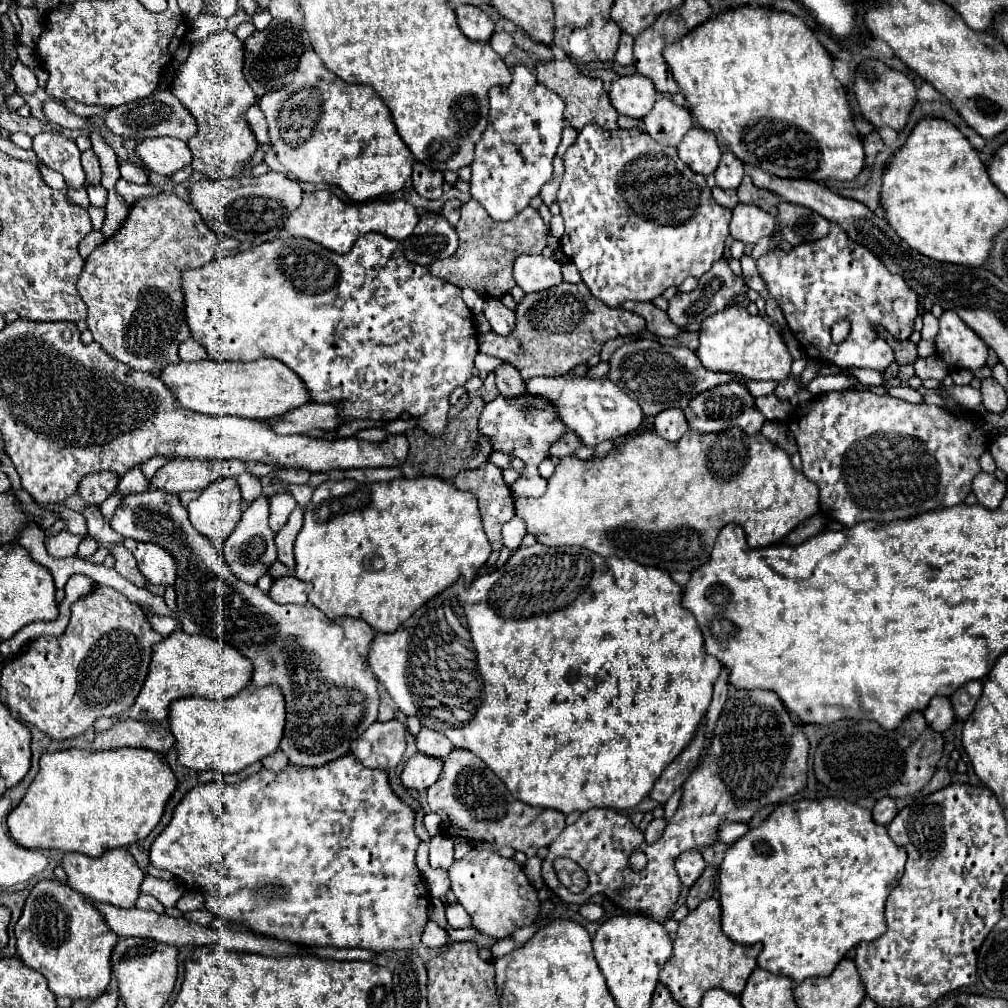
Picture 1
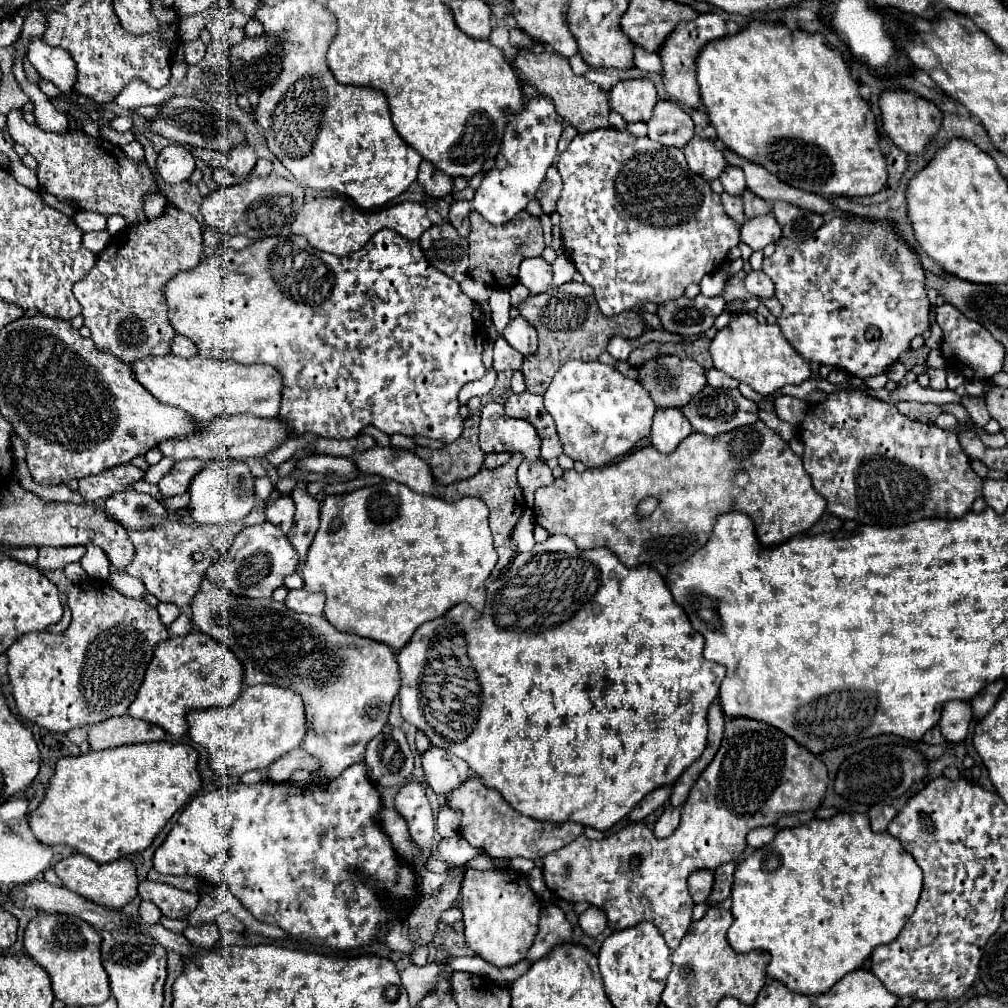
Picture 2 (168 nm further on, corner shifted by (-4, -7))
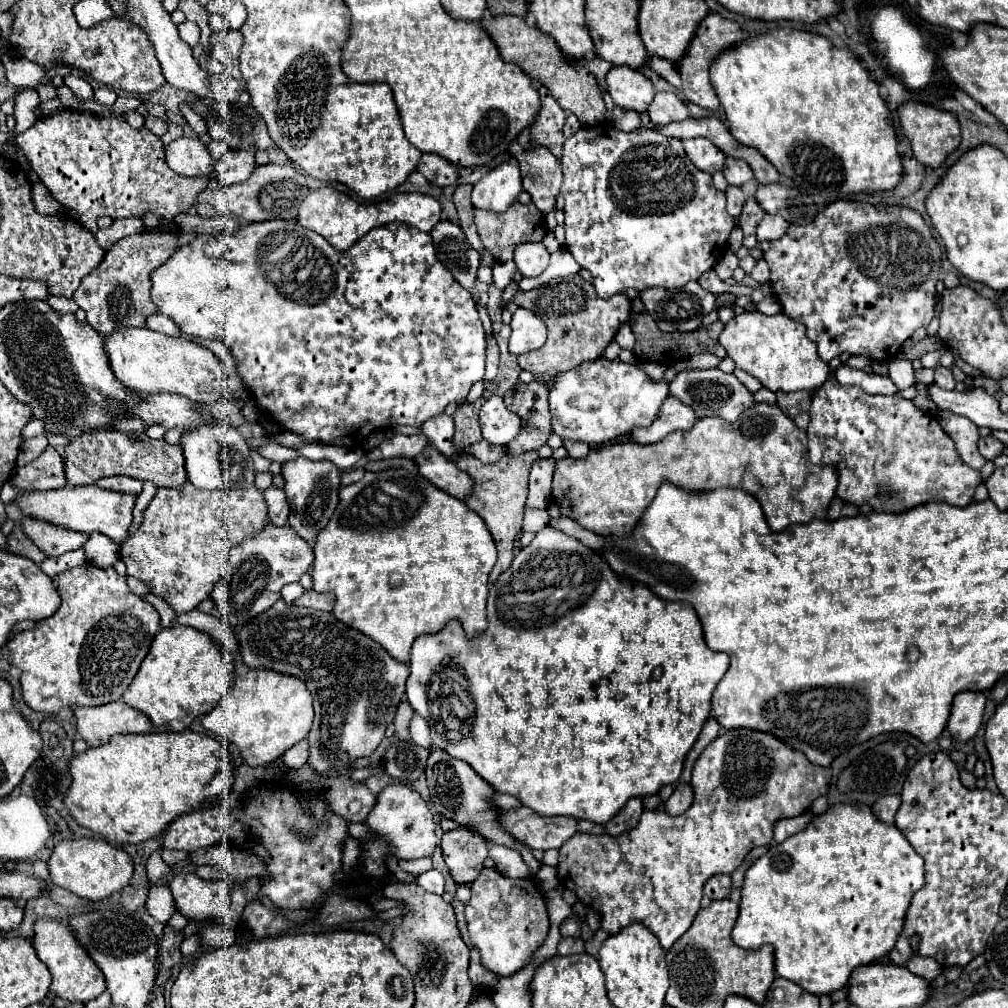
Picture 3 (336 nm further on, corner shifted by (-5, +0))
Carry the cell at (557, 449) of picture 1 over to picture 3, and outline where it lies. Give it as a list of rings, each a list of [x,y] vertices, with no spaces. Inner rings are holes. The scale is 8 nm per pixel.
[[[539,381],[517,383],[515,389],[503,395],[505,405],[523,421],[523,429],[507,445],[509,455],[519,455],[529,449],[541,449],[551,435],[551,413],[547,405],[547,387]]]

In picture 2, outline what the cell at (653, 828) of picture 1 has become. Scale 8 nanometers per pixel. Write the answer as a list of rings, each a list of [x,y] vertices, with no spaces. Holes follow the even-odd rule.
[[[668,806],[668,808],[662,812],[662,816],[658,818],[658,822],[656,822],[656,826],[654,826],[654,834],[656,834],[658,838],[666,838],[666,836],[670,836],[670,834],[678,828],[678,824],[680,824],[680,808]]]

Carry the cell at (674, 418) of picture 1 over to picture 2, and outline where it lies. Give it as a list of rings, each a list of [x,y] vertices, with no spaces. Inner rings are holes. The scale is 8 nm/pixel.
[[[658,408],[650,432],[650,442],[660,452],[674,452],[676,446],[692,434],[690,422],[678,408]]]

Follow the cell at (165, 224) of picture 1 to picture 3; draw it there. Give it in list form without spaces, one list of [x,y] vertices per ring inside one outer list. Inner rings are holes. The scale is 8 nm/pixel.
[[[175,229],[143,231],[117,241],[107,249],[99,267],[81,279],[73,299],[87,313],[87,323],[99,333],[113,333],[121,327],[145,327],[149,315],[157,313],[151,301],[151,273],[161,267],[179,249],[179,233]]]

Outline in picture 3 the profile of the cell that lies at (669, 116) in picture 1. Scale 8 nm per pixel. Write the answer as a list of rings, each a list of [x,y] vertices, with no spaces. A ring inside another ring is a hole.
[[[657,91],[647,113],[655,125],[669,125],[673,121],[685,121],[691,117],[685,101],[669,91]]]

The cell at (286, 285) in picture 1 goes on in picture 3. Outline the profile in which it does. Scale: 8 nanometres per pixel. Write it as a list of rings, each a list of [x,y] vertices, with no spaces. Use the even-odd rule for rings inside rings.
[[[261,221],[245,223],[235,235],[199,235],[189,245],[183,245],[165,265],[155,269],[151,275],[153,289],[151,299],[159,311],[171,317],[185,335],[199,335],[203,339],[217,339],[225,343],[241,369],[241,377],[249,389],[257,395],[257,407],[267,411],[285,431],[305,437],[309,443],[321,441],[327,445],[361,448],[365,437],[375,429],[389,429],[395,425],[421,427],[425,421],[443,415],[449,403],[465,403],[465,397],[475,381],[481,381],[485,375],[485,333],[479,319],[477,303],[471,293],[461,287],[461,283],[437,261],[435,249],[429,233],[421,233],[401,221],[381,225],[371,229],[357,245],[347,251],[335,251],[321,235],[301,227],[295,221]]]

